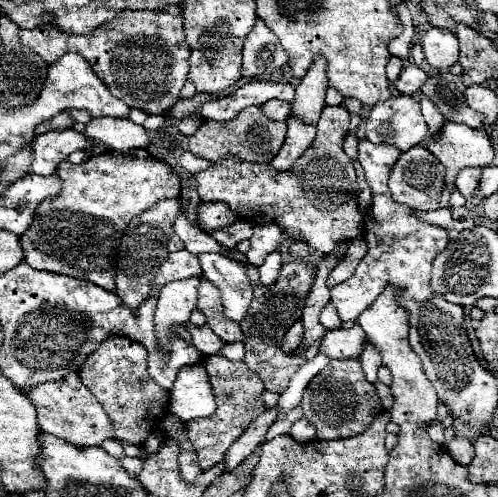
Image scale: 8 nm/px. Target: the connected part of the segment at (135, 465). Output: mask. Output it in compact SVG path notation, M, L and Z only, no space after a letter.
M128 456L120 458L120 462L122 462L122 466L124 466L132 476L136 476L136 474L142 470L142 464L144 464L142 458L128 458Z

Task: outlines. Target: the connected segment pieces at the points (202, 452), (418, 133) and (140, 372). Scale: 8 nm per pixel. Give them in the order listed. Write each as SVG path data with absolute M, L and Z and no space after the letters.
M206 356L204 368L206 368L212 388L214 388L216 412L206 418L190 420L186 424L186 428L188 428L188 438L198 454L200 468L208 470L214 464L224 460L224 454L230 448L230 444L236 438L240 438L244 434L244 430L248 428L248 424L264 410L262 394L266 388L264 388L262 378L258 376L258 372L252 372L244 360L232 362L232 360L226 360L224 356Z
M392 96L386 102L372 106L366 122L366 140L380 144L388 142L406 152L422 144L428 134L420 104L412 96Z
M112 334L100 342L80 368L82 382L98 398L112 420L114 438L134 446L142 444L150 430L154 430L154 426L168 414L168 394L150 378L146 358L148 352L140 342L130 342L126 336Z

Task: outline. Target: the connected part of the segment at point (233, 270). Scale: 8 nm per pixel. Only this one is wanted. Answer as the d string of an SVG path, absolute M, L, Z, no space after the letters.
M200 254L198 258L204 270L204 278L210 280L222 294L224 316L236 324L242 324L254 300L246 264L222 254Z

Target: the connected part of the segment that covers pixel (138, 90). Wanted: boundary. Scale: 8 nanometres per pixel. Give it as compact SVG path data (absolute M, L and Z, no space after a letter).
M177 5L164 10L122 10L112 22L90 34L68 34L54 24L40 24L34 30L22 30L20 42L30 46L48 66L70 50L82 54L116 98L150 114L164 114L178 100L188 74L190 46L182 32L182 8Z

